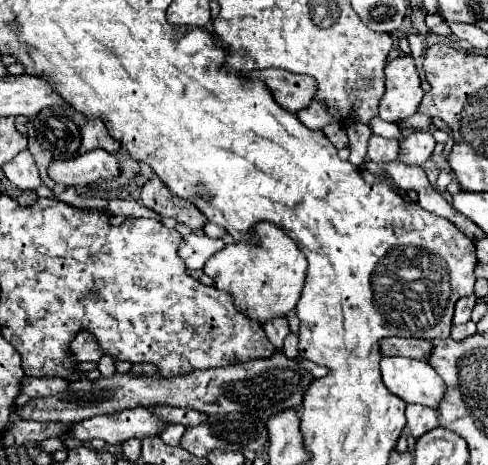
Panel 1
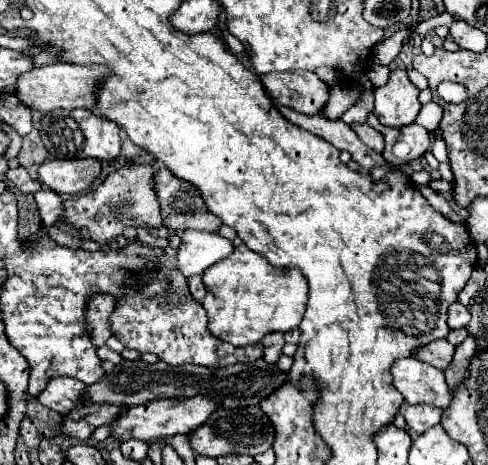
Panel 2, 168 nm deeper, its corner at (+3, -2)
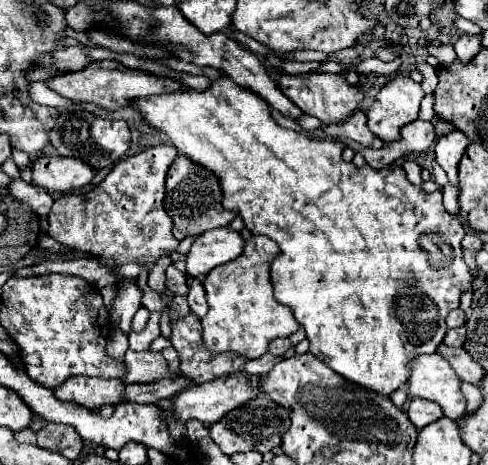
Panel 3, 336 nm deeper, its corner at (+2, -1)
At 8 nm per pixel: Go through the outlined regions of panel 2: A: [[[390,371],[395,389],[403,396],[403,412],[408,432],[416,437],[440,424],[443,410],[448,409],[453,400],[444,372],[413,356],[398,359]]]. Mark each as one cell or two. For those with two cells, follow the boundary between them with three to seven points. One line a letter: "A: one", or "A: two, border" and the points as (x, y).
A: two, border (405, 405), (427, 403), (438, 406), (442, 410)

